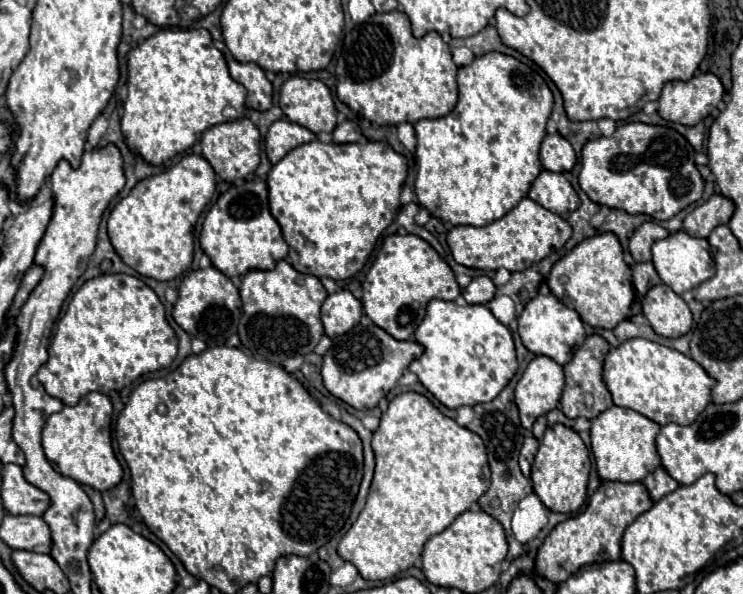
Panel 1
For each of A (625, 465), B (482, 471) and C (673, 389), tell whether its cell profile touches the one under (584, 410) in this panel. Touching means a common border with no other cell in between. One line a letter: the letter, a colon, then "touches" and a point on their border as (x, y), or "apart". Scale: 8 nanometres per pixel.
A: touches (602, 412)
B: apart
C: touches (603, 379)

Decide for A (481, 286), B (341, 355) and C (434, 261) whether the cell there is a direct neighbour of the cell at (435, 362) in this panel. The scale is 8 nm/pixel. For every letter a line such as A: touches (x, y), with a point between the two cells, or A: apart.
A: touches (477, 304)
B: touches (421, 353)
C: touches (425, 311)

